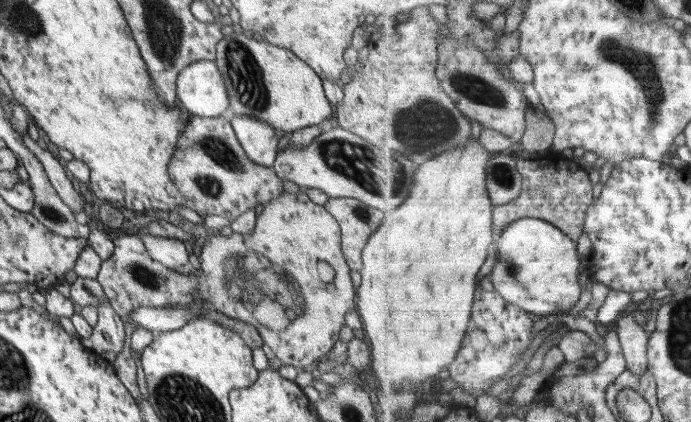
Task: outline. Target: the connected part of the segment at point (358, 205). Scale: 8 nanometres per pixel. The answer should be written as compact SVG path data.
M330 198L324 208L338 221L341 251L350 270L358 274L363 267L363 248L369 236L376 232L383 214L356 199Z

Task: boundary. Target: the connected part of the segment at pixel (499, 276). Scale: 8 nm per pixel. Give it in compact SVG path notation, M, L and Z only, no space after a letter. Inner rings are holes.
M536 217L516 220L499 236L496 251L499 263L491 278L500 295L509 302L516 302L538 317L570 311L582 300L580 273L585 266L578 241L553 222Z

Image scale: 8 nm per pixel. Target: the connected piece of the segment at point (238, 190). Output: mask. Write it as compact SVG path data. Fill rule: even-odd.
M191 115L178 139L168 174L184 195L186 206L200 216L217 214L230 221L285 192L284 182L272 167L256 164L246 156L227 115L214 118Z

